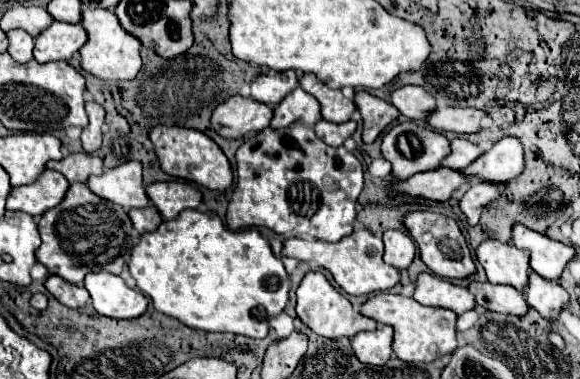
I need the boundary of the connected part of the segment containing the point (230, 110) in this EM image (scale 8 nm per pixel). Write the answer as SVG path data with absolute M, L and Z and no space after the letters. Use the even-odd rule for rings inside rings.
M234 95L212 113L212 127L228 139L244 137L250 131L262 131L272 121L272 107L252 97Z

